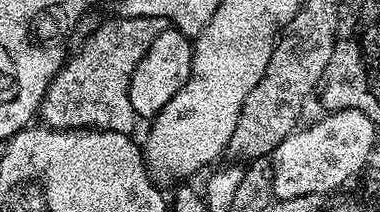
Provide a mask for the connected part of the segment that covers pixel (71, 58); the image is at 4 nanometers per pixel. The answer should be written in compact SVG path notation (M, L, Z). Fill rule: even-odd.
M163 17L112 18L90 33L89 40L66 58L57 76L50 81L39 112L44 126L57 131L132 132L133 122L138 122L139 116L131 105L131 73L155 37L170 30L170 25Z

